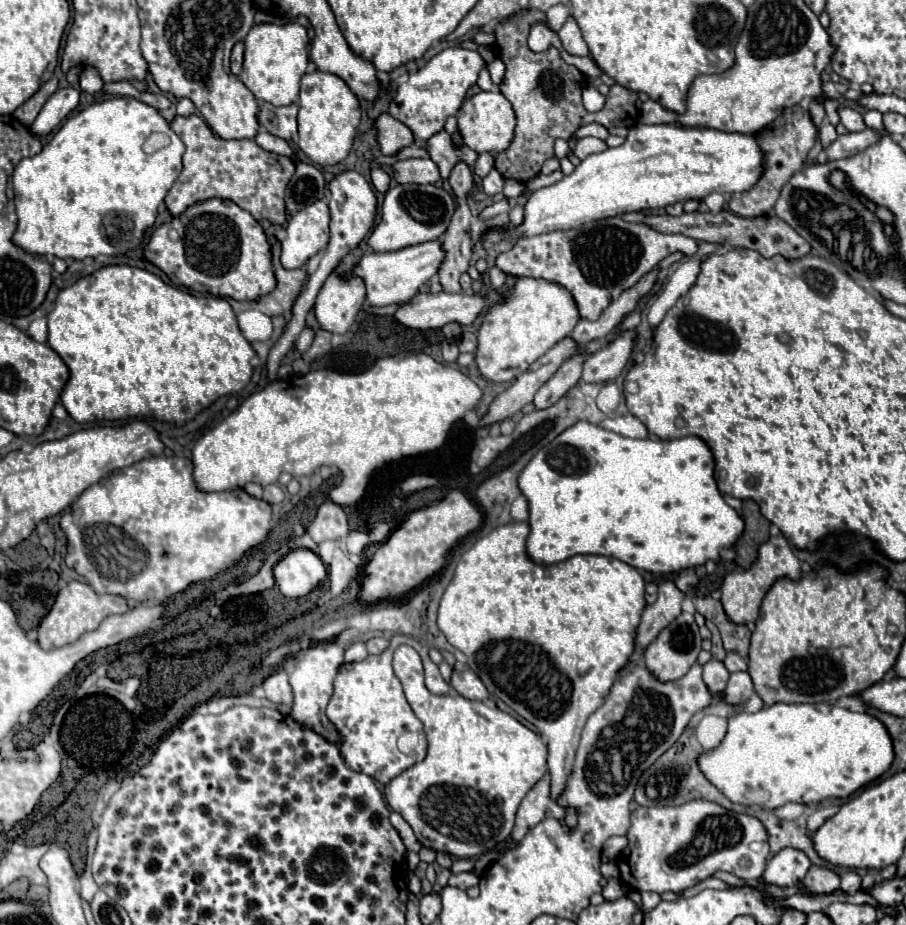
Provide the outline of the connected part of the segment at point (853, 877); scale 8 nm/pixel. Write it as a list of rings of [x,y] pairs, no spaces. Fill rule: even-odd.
[[[850,870],[842,876],[842,886],[840,886],[846,894],[856,894],[860,888],[862,888],[862,878],[858,872]]]

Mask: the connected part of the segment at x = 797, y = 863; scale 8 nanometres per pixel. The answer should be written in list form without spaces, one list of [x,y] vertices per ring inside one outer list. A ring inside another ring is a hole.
[[[782,848],[767,862],[762,875],[764,882],[776,882],[776,886],[794,886],[802,880],[810,868],[810,858],[796,848]]]

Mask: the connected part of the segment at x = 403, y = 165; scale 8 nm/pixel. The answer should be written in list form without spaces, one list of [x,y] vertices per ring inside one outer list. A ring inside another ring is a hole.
[[[422,158],[422,160],[402,160],[396,162],[394,166],[394,178],[400,184],[436,184],[440,180],[440,172],[438,166],[430,160],[430,158]]]

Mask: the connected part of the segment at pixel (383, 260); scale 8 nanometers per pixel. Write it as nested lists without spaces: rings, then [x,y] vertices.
[[[440,240],[424,242],[416,246],[408,246],[396,252],[368,252],[364,254],[358,264],[346,276],[358,276],[364,280],[366,286],[366,304],[370,306],[388,306],[388,304],[404,304],[408,302],[424,284],[430,282],[432,276],[438,274],[438,268],[444,260],[444,252]]]

